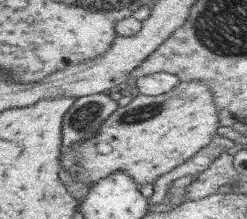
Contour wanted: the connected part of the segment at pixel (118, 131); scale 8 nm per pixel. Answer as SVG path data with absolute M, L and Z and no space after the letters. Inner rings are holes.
M180 81L169 92L151 97L138 94L125 106L118 106L91 137L61 150L61 170L91 185L117 170L131 176L137 187L152 183L211 142L217 110L211 90L202 81Z

